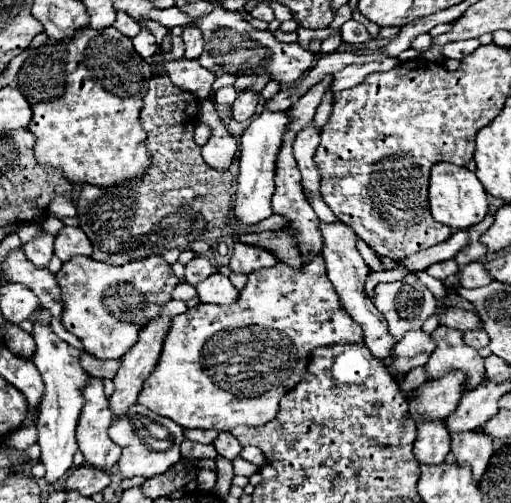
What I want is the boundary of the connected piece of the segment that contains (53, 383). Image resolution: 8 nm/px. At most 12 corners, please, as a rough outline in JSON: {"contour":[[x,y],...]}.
{"contour":[[49,325],[33,339],[45,393],[37,443],[55,483],[73,467],[89,375]]}

